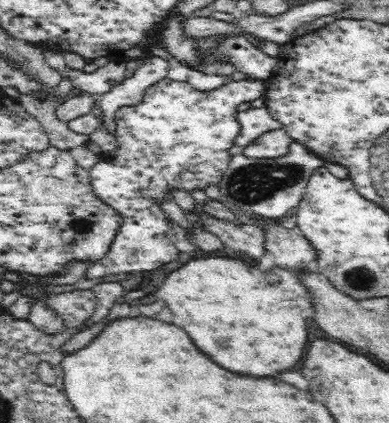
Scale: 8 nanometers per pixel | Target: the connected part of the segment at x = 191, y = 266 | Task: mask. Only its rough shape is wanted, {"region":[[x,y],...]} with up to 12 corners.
{"region":[[197,256],[157,298],[231,372],[307,346],[309,290],[257,261]]}

